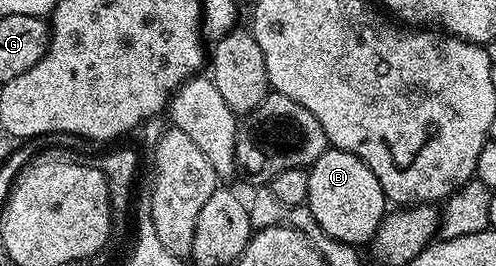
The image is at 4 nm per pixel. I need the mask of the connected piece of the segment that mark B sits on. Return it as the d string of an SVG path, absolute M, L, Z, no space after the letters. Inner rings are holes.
M332 146L308 169L309 198L307 207L317 227L344 244L368 245L377 235L387 211L387 201L379 178L355 154Z

